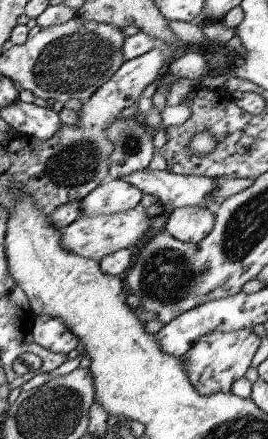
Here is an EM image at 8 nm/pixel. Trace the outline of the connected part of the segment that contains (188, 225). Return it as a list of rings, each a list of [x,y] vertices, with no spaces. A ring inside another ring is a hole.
[[[200,206],[180,207],[172,210],[163,232],[180,243],[194,246],[213,228],[214,211]]]

